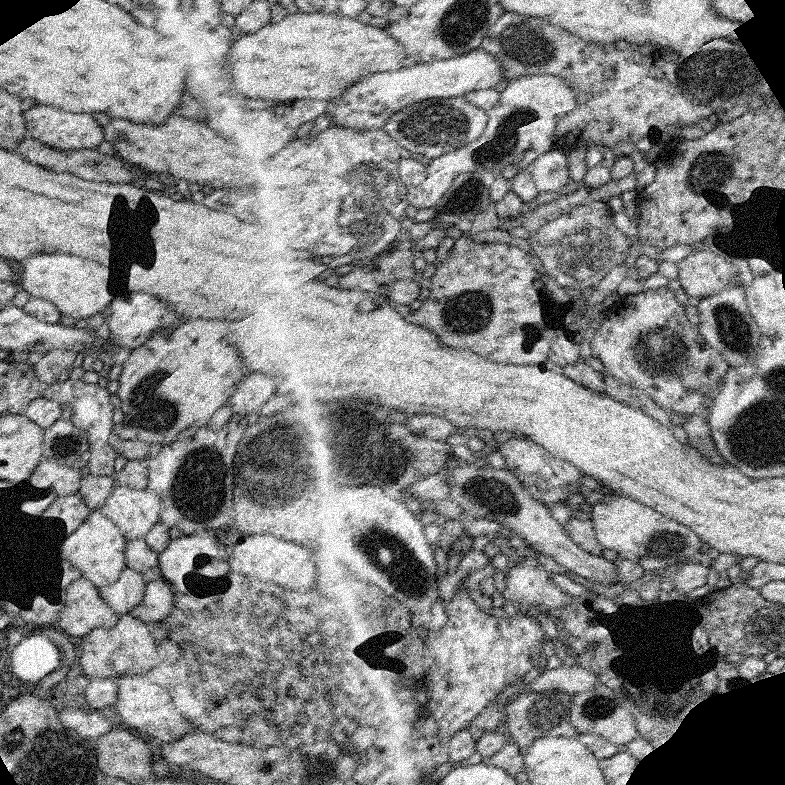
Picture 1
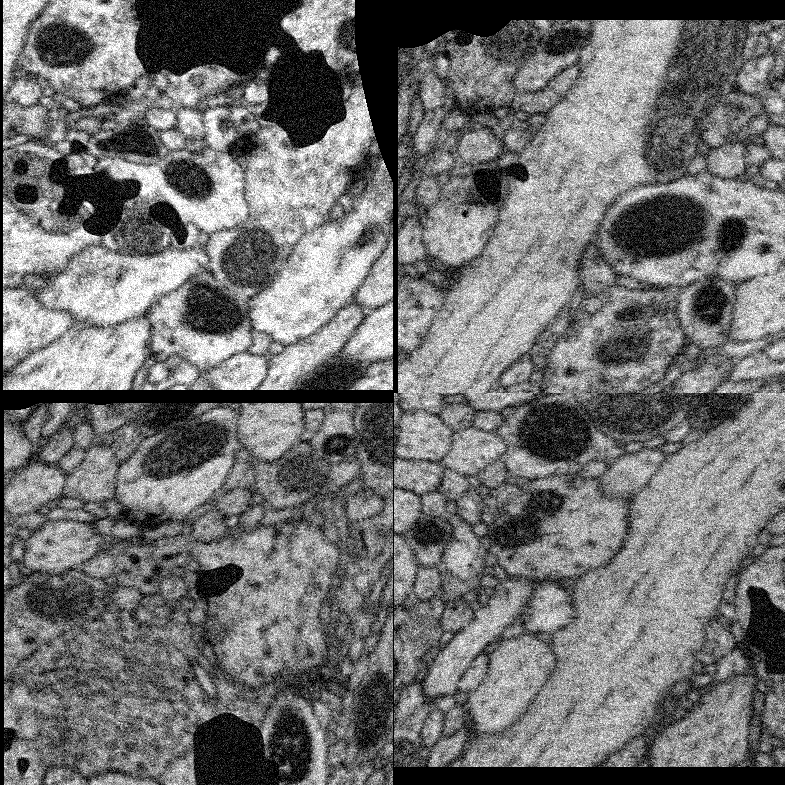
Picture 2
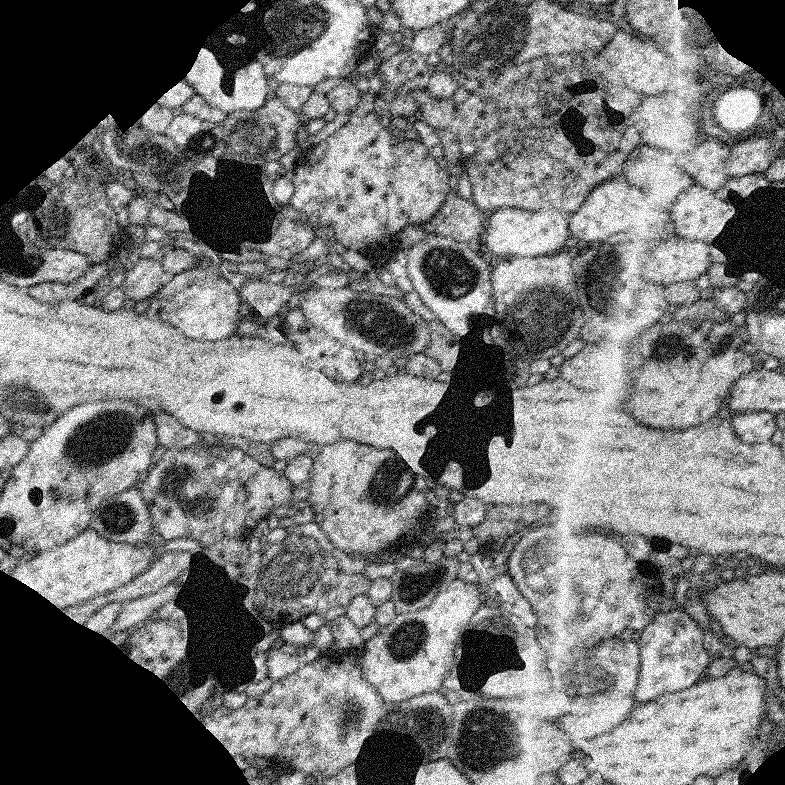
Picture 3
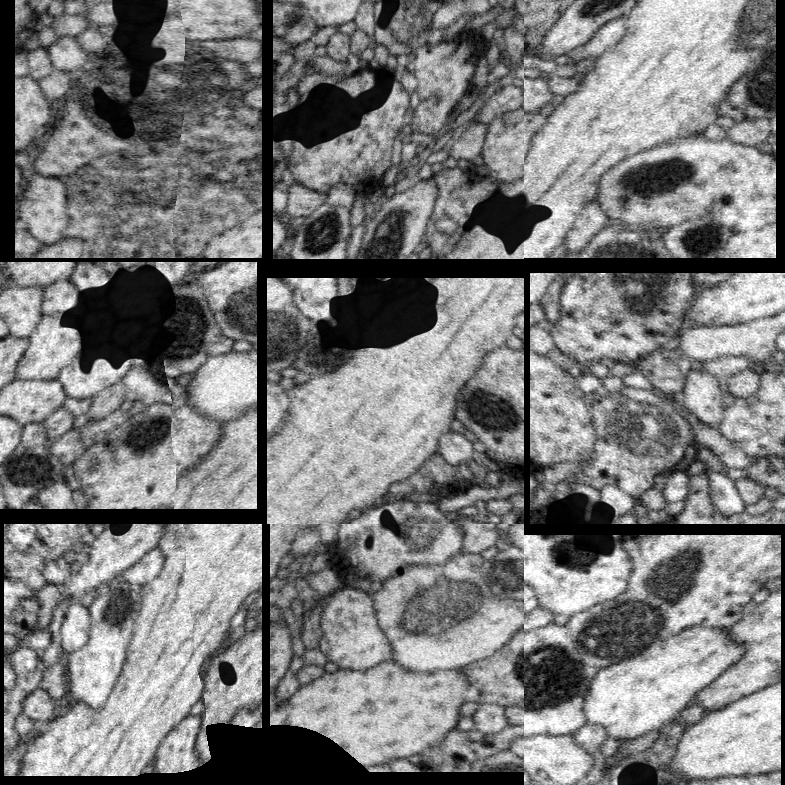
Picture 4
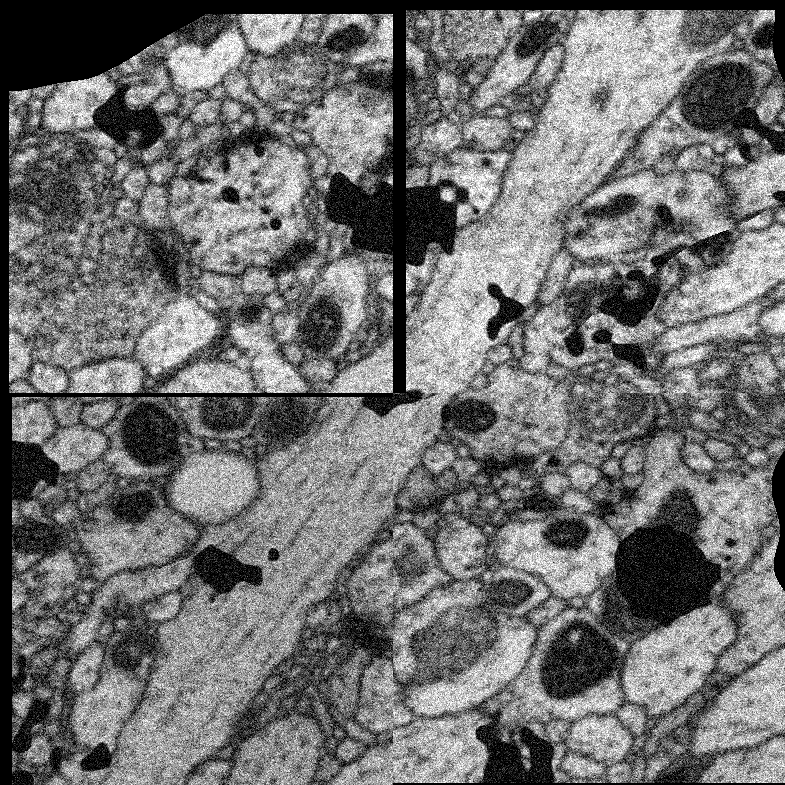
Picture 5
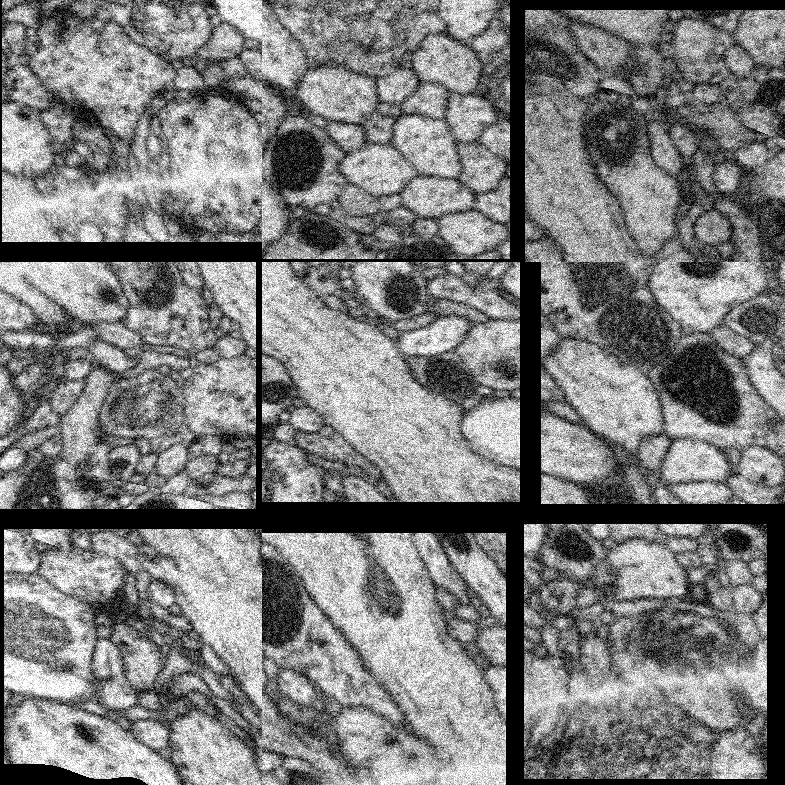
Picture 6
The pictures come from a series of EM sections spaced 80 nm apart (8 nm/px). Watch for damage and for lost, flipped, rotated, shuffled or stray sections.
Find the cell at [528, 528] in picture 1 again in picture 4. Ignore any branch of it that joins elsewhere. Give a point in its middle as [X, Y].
[396, 232]

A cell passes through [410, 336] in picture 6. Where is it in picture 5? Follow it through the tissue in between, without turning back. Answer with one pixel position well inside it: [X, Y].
[249, 327]

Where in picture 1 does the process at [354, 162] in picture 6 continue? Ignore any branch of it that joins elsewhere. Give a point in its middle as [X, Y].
[134, 514]

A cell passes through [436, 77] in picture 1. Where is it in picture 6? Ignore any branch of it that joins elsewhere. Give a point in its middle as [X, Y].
[30, 639]

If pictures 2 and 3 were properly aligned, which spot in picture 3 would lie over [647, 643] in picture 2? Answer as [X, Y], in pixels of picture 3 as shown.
[713, 509]

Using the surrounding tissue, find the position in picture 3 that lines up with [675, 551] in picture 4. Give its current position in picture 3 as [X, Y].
[333, 685]

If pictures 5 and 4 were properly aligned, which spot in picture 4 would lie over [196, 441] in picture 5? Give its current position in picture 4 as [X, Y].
[220, 338]

